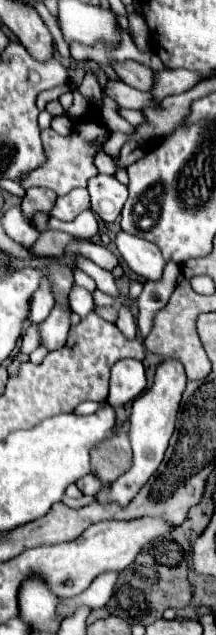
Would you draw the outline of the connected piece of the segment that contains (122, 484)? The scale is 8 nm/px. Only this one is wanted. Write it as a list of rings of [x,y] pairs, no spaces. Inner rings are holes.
[[[164,360],[154,376],[154,386],[142,392],[134,404],[132,404],[132,414],[130,414],[130,444],[134,452],[132,468],[118,476],[114,482],[104,484],[96,492],[96,502],[98,504],[118,504],[118,506],[128,506],[130,500],[140,492],[140,488],[148,482],[148,478],[158,470],[158,466],[164,460],[164,452],[168,448],[168,442],[174,432],[176,416],[178,416],[178,406],[182,392],[186,388],[186,376],[184,376],[184,366],[178,360]]]

